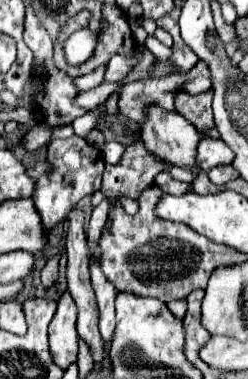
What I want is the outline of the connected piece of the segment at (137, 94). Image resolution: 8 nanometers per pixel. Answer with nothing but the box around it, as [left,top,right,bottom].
[119,60,209,122]

